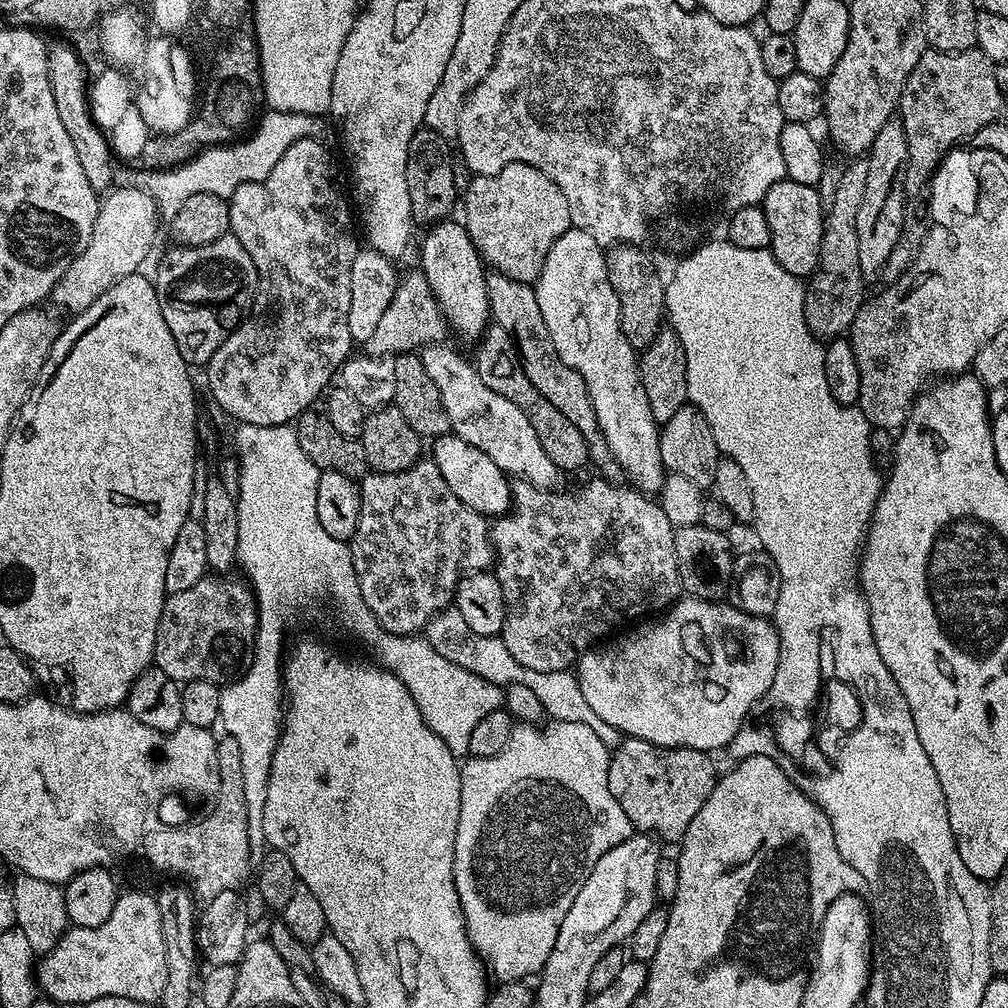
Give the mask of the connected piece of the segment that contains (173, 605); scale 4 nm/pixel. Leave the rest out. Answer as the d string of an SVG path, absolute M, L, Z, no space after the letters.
M205 575L190 590L171 593L164 601L152 658L155 668L181 686L195 680L220 684L220 672L236 678L250 666L256 645L256 594L243 579L228 579Z

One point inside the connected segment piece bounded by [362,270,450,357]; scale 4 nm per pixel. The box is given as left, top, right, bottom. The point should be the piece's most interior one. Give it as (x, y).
(420, 322)

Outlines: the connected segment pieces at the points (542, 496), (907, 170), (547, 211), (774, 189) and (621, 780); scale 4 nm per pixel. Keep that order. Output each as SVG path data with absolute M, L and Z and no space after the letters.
M595 478L580 493L575 496L572 492L560 492L561 490L545 490L535 488L527 482L512 484L512 507L510 511L490 524L490 535L494 549L494 575L502 586L502 598L506 606L506 618L504 619L504 631L502 639L506 650L514 654L514 658L523 668L530 670L542 670L543 672L562 672L571 669L580 659L582 652L597 643L599 636L607 637L611 628L619 629L629 622L639 621L647 612L656 612L667 609L681 595L682 585L678 574L678 562L674 558L674 527L666 514L660 508L655 499L649 498L645 493L635 487L620 488L619 483L609 482L603 478Z
M967 48L961 52L938 52L926 50L914 66L914 70L906 78L906 86L900 95L898 119L905 130L906 146L908 147L907 163L902 169L904 188L912 198L920 192L920 187L929 183L930 177L940 166L940 161L961 143L963 138L970 138L982 126L993 124L1005 115L1006 102L1002 98L1002 90L998 90L998 78L994 78L996 65L985 52L979 48Z
M508 164L498 170L498 174L473 175L471 179L468 189L465 192L463 189L462 192L462 223L474 246L480 251L480 259L495 271L523 284L532 284L540 276L546 254L550 254L554 242L572 227L572 211L566 202L566 194L562 194L562 190L558 190L556 183L546 174L542 174L542 170L529 164Z
M779 180L764 195L762 207L766 222L770 222L770 251L773 258L790 274L801 278L811 277L820 261L820 243L824 233L825 205L820 205L817 189L810 184Z
M635 738L621 739L617 748L611 749L608 758L608 785L610 794L626 810L626 818L630 818L633 829L644 834L664 840L683 841L684 831L694 822L694 814L702 810L702 802L710 798L710 790L714 790L718 779L718 771L712 765L713 757L706 752L693 748L664 748L660 744L651 744Z

